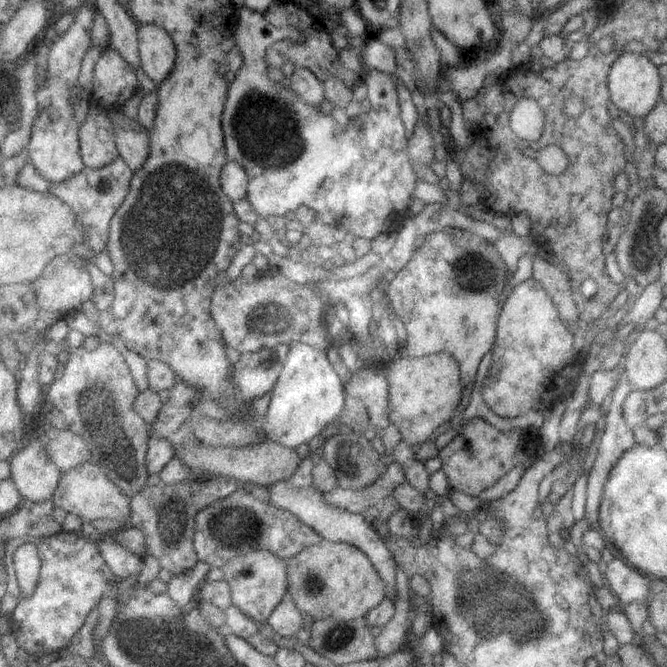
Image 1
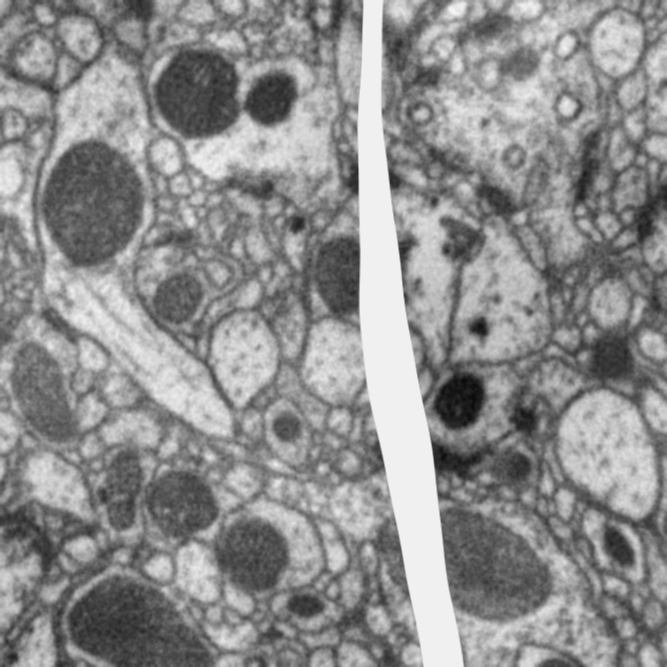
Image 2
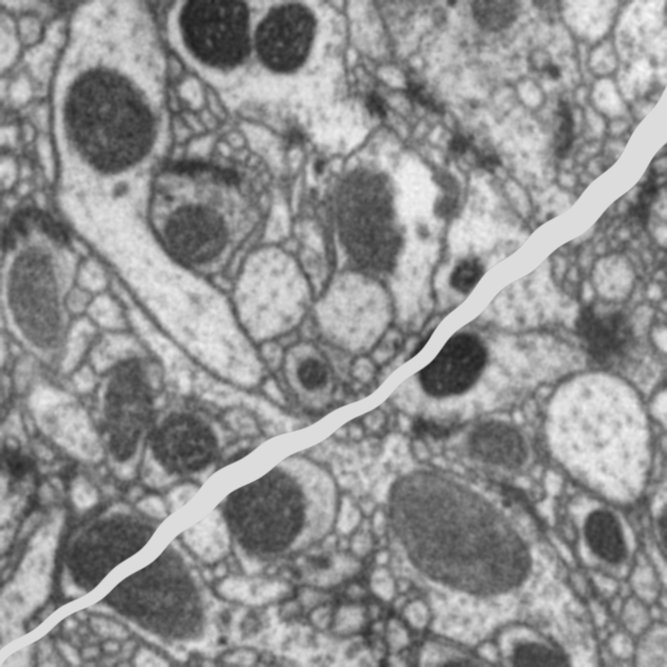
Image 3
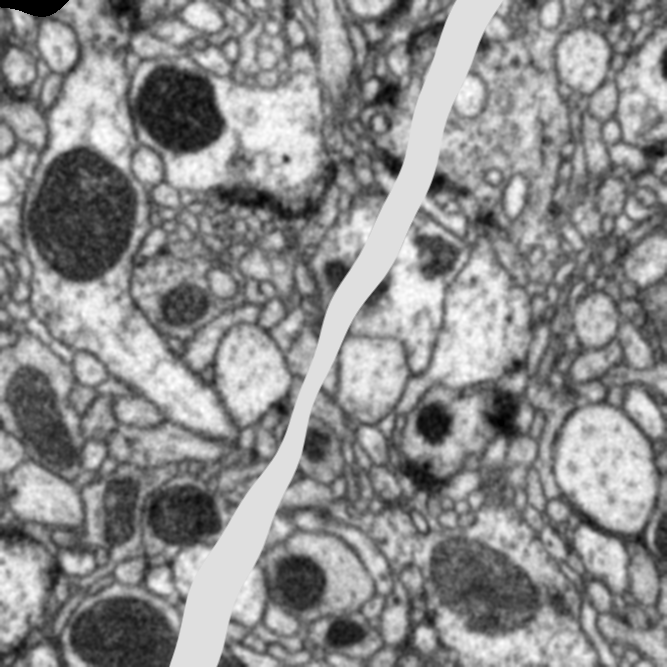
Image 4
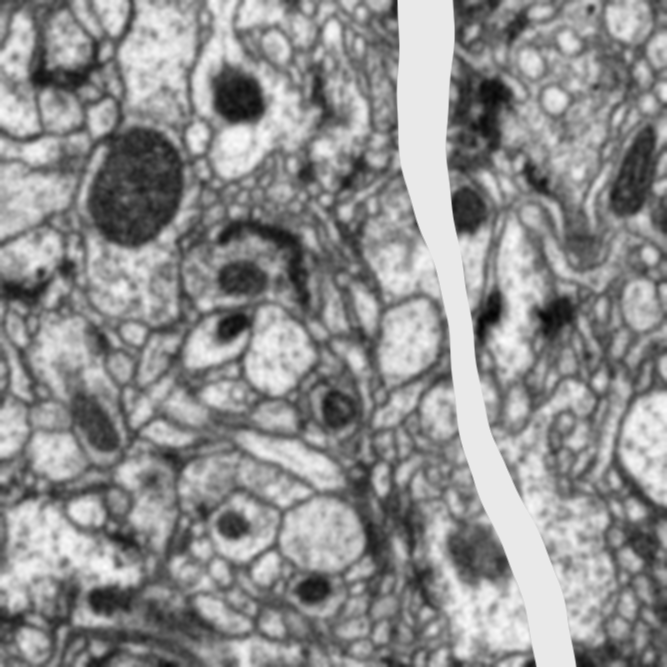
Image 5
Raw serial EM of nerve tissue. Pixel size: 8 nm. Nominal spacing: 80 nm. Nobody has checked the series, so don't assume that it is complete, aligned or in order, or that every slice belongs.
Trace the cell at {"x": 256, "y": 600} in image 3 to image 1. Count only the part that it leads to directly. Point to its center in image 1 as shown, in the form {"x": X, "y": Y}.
{"x": 259, "y": 666}

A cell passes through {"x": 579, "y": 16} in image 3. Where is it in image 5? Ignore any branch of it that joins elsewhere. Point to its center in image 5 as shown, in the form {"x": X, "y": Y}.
{"x": 628, "y": 16}

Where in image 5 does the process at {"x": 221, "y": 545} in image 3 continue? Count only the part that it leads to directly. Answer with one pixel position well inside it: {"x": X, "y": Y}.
{"x": 244, "y": 530}

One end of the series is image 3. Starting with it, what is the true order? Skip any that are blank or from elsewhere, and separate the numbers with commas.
3, 2, 4, 1, 5

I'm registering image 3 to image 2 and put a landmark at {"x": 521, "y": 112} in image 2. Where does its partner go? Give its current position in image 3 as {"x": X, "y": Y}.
{"x": 492, "y": 58}

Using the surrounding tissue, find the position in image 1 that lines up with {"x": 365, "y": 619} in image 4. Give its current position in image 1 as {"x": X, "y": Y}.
{"x": 370, "y": 626}

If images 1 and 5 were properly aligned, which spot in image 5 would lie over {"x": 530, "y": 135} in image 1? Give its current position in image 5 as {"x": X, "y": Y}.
{"x": 534, "y": 74}

